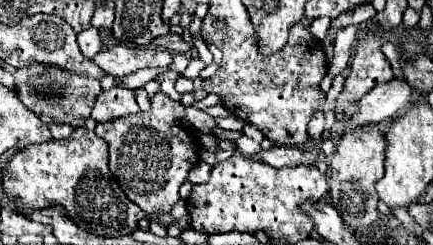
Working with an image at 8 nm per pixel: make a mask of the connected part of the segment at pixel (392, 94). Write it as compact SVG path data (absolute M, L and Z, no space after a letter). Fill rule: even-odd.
M392 79L390 85L378 85L362 97L358 105L358 113L350 119L344 119L348 129L362 129L370 125L378 125L390 117L400 115L412 101L412 91L406 81Z

